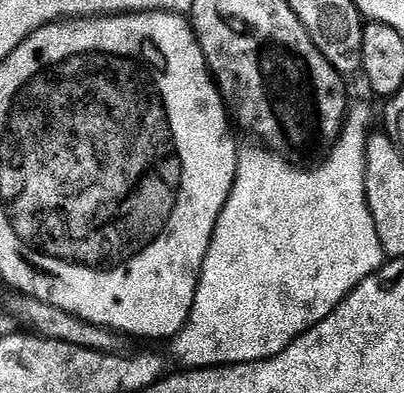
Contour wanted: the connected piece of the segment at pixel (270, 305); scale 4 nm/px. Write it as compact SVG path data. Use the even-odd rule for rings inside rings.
M352 103L337 143L314 170L301 170L305 168L264 148L238 153L235 184L215 224L189 319L171 342L182 367L203 370L273 358L316 322L327 320L362 280L385 265L387 255L379 244L365 191L365 153L372 122L373 114L363 103Z

